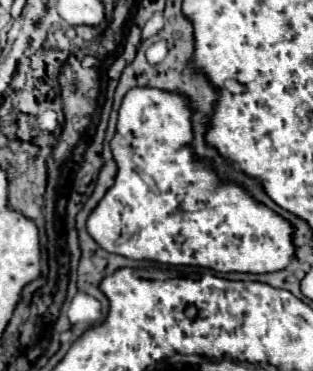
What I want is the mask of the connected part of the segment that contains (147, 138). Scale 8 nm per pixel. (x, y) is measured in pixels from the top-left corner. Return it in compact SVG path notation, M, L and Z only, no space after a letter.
M129 90L127 96L121 102L119 108L119 118L117 118L117 132L113 136L113 140L109 142L113 158L117 162L117 176L115 176L115 184L109 188L109 192L105 194L105 198L99 202L99 206L91 212L89 220L87 220L87 230L91 234L91 238L107 252L111 254L119 254L131 260L153 260L153 262L163 262L163 264L187 264L187 266L203 266L203 268L211 268L215 272L253 272L253 274L261 274L261 272L275 272L275 270L283 270L291 264L291 260L295 258L293 252L293 242L291 242L291 226L279 218L275 212L271 212L269 208L265 208L263 204L255 202L243 188L235 186L235 184L219 184L219 178L215 176L213 170L205 168L203 162L193 164L191 160L191 122L189 122L189 110L185 108L183 100L159 90Z

